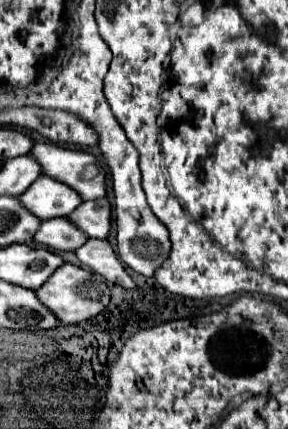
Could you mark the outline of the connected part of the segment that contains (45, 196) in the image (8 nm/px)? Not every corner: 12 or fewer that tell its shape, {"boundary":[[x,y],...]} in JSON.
{"boundary":[[39,176],[19,196],[39,220],[67,216],[77,192]]}

